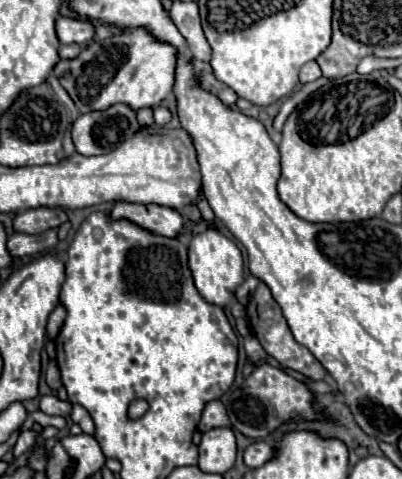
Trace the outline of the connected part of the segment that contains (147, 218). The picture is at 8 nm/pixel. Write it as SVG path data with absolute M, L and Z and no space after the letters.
M117 202L117 206L111 212L111 218L127 218L155 234L169 238L185 232L185 220L181 212L175 208L163 208L161 204Z

